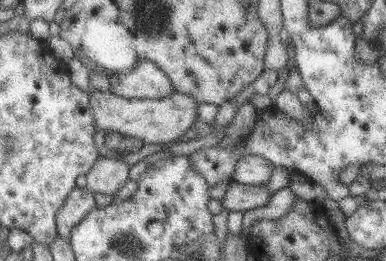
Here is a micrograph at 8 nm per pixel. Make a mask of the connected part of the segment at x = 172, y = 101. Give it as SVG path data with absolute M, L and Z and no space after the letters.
M91 89L89 92L89 107L94 117L95 130L117 132L141 140L144 144L160 144L175 141L184 134L194 123L198 113L196 104L191 96L173 91L166 98L152 99L127 99L123 96L113 95L108 91Z

